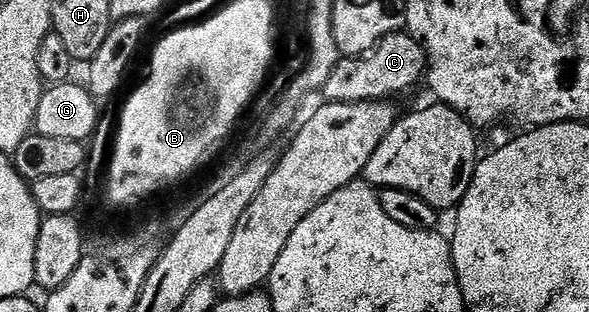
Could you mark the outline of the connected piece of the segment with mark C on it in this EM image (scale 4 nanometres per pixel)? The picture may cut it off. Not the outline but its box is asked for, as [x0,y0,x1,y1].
[321,32,427,104]

